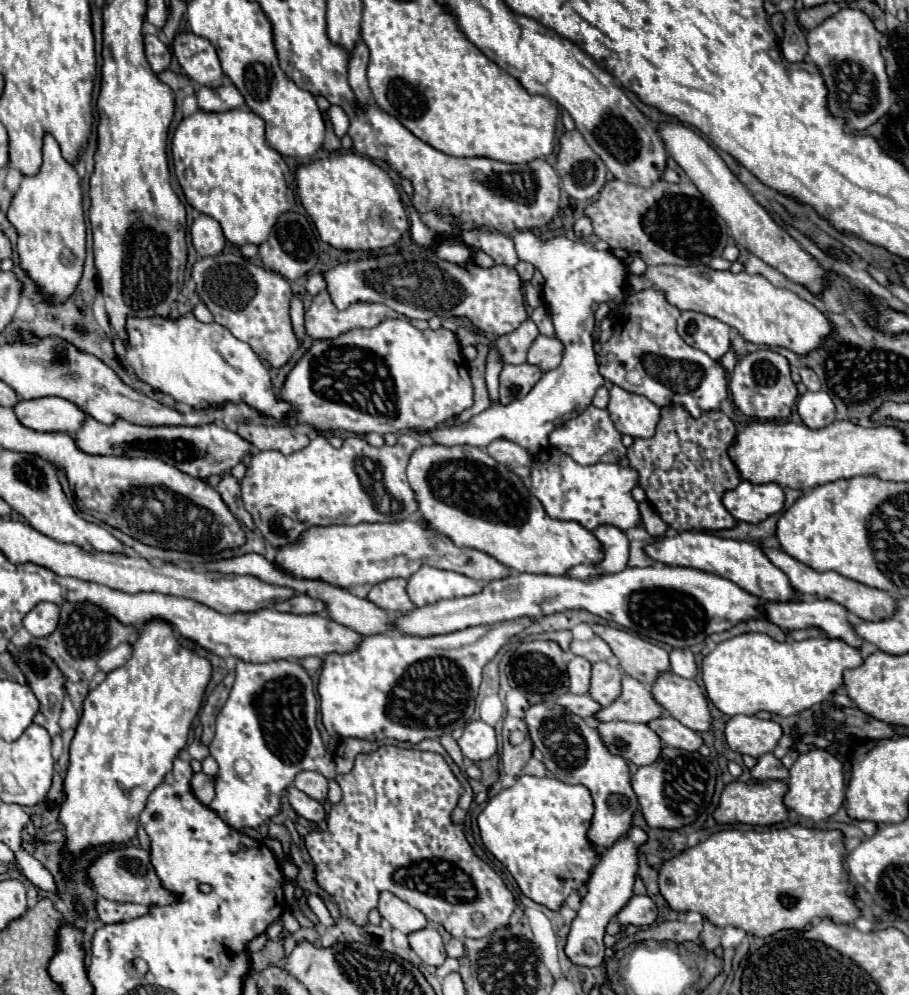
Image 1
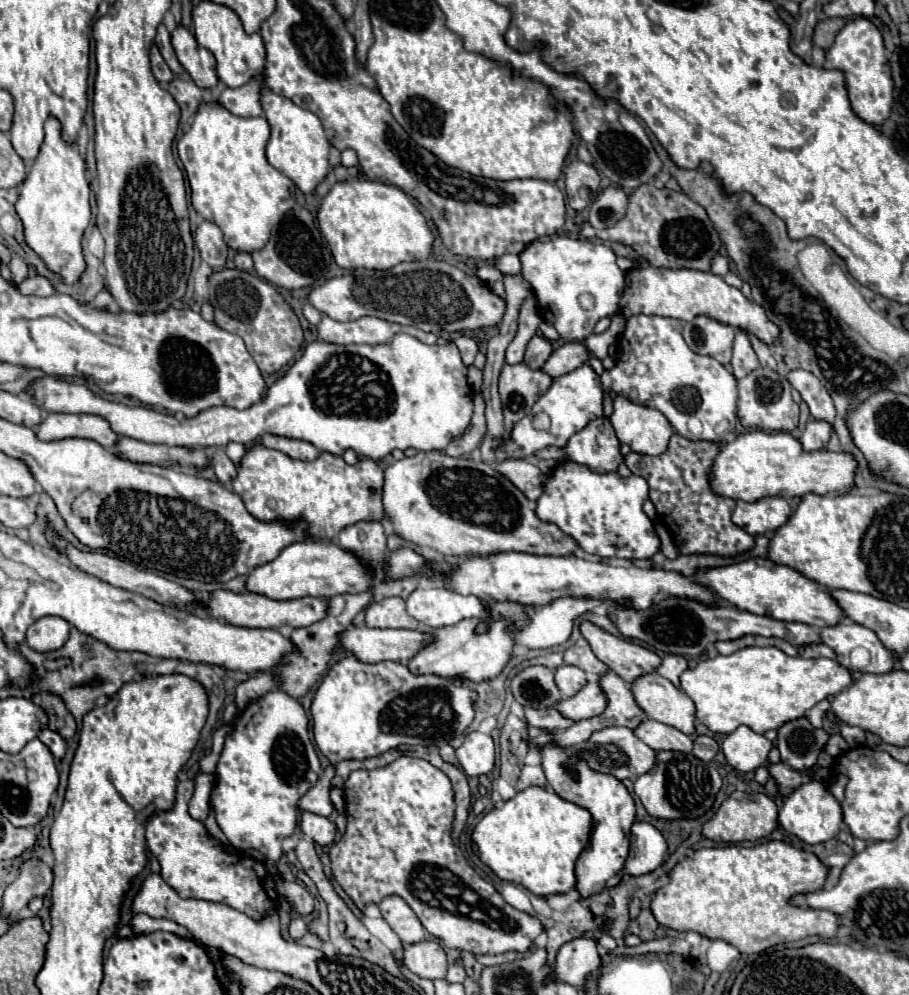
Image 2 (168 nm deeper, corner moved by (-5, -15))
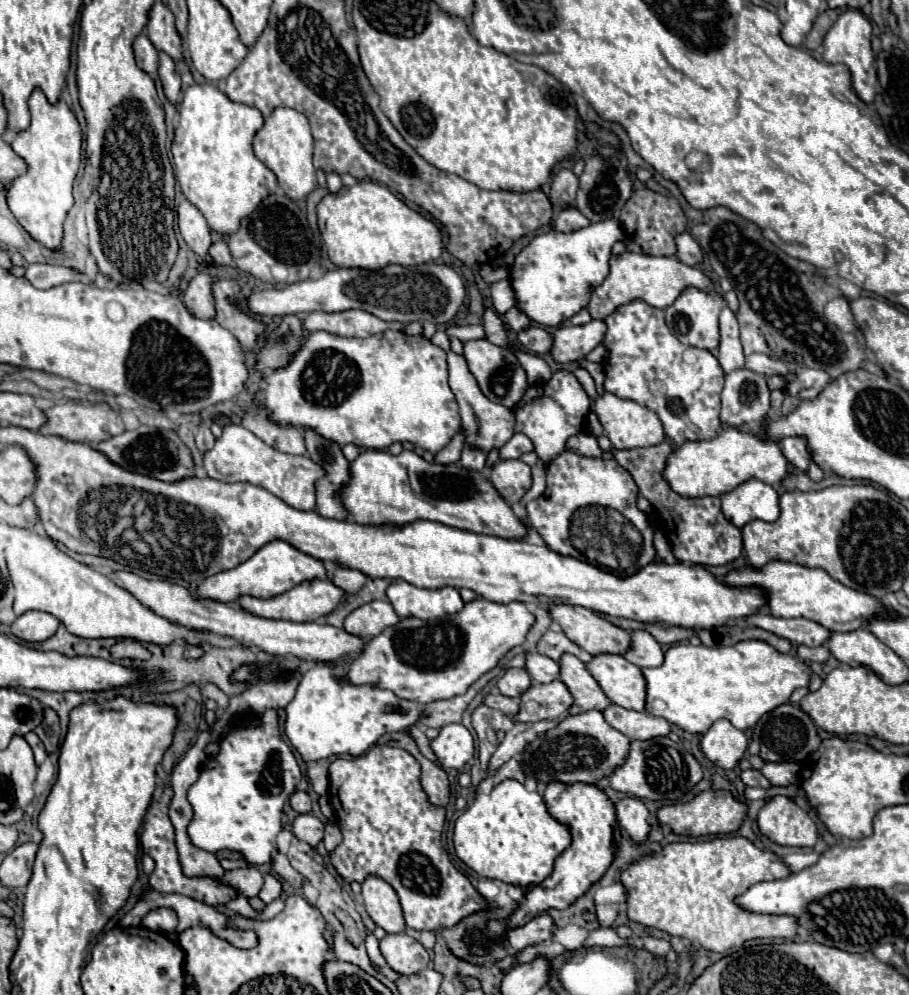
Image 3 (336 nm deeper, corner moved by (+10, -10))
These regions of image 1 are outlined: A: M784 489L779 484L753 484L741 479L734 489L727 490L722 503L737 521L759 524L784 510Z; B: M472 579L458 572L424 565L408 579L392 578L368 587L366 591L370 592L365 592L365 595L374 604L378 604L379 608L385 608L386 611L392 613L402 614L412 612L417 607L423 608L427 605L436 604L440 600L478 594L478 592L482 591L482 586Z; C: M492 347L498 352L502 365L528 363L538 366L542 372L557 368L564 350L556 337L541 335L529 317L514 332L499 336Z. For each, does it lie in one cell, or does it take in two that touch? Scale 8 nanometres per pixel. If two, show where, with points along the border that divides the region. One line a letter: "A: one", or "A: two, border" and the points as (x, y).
A: one
B: two, border (407, 579), (405, 587), (407, 596), (417, 606)
C: two, border (540, 335), (533, 340), (527, 349), (526, 362)

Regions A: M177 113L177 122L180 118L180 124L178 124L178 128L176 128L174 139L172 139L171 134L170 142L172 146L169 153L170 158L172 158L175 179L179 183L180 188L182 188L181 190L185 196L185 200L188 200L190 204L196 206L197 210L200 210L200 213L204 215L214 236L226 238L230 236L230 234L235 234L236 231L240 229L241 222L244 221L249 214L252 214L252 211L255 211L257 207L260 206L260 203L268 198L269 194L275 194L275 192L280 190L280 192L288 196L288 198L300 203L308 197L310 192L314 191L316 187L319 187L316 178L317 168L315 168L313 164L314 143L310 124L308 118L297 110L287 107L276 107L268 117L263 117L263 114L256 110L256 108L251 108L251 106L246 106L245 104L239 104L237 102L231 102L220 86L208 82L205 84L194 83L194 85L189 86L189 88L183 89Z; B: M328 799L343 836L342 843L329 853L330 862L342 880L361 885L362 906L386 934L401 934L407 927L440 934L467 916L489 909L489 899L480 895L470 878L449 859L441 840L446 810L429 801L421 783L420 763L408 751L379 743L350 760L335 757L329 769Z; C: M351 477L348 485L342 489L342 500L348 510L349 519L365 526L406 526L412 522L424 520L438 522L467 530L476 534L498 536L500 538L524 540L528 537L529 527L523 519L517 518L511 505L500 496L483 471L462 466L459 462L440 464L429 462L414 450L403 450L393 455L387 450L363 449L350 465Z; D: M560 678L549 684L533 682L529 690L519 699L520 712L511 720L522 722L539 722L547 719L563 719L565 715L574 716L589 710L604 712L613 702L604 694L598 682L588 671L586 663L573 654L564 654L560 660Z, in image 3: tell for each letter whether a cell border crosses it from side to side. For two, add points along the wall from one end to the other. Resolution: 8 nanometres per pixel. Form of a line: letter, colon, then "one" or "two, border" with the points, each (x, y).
A: two, border (263, 117), (262, 124), (253, 135), (252, 150), (275, 175), (279, 189)
B: two, border (360, 884), (368, 876), (381, 877), (397, 895), (403, 920), (407, 926)
C: one
D: two, border (559, 680), (573, 698), (573, 702), (566, 712), (567, 714)

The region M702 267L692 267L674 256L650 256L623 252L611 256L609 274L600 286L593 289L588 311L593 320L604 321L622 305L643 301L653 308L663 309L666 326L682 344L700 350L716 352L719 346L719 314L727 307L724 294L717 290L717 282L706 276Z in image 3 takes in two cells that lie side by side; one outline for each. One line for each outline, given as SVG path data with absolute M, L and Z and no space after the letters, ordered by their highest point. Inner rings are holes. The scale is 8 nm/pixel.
M625 251L610 257L608 277L593 289L587 309L592 319L597 321L604 321L616 308L633 301L643 301L653 308L665 309L672 306L688 288L697 288L704 293L717 290L716 280L712 282L707 274L706 270L702 272L702 267L688 266L674 256L650 256Z
M688 288L680 294L672 306L668 306L663 311L670 333L682 344L716 352L720 340L719 314L724 307L727 307L727 303L722 292L715 290L712 293L704 293L697 288Z

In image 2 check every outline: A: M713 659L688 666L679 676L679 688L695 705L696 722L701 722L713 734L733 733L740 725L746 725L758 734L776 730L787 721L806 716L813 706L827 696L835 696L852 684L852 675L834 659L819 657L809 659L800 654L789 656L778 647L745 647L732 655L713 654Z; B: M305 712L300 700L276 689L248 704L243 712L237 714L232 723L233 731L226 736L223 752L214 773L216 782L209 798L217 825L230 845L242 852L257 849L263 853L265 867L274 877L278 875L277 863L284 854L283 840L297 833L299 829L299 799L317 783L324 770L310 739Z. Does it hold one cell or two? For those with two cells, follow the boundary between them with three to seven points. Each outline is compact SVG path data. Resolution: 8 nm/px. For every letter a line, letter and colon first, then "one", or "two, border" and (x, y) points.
A: one
B: one

